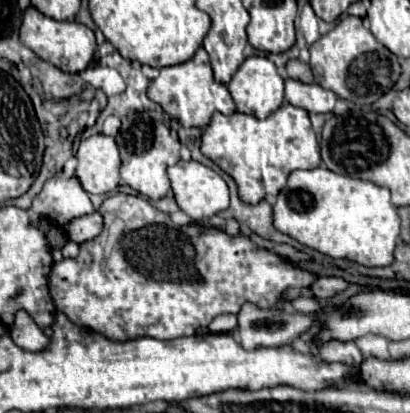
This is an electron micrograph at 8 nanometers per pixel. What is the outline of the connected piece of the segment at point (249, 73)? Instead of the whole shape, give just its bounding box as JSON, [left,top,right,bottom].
[228,55,284,119]

